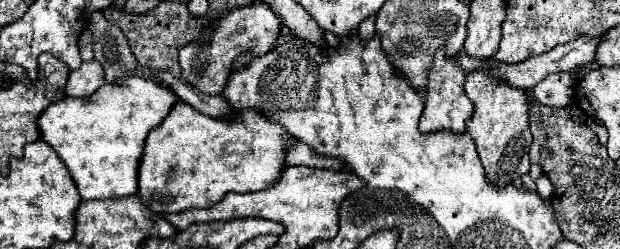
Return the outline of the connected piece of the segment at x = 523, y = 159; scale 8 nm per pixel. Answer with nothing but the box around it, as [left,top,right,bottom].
[464,69,532,187]

